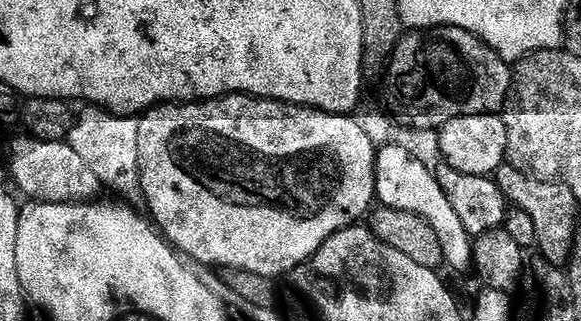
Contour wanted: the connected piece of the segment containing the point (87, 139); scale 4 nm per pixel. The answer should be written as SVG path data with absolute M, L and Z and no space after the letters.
M95 106L83 108L77 114L66 142L79 154L84 165L88 165L101 186L106 186L134 203L141 196L142 182L139 180L139 123L135 116L113 115Z

